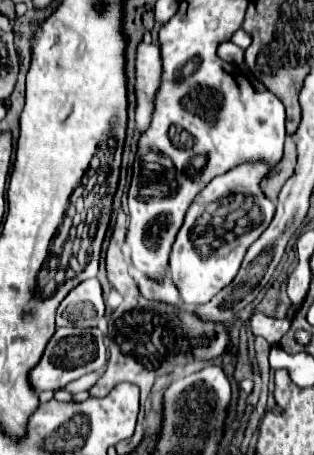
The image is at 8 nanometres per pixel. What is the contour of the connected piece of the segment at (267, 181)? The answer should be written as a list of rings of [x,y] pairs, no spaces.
[[[292,136],[286,138],[284,144],[284,156],[278,162],[278,166],[274,166],[262,180],[260,180],[260,188],[264,192],[264,196],[272,202],[276,202],[276,196],[280,192],[280,188],[284,186],[284,182],[292,176],[296,166],[296,142]]]

